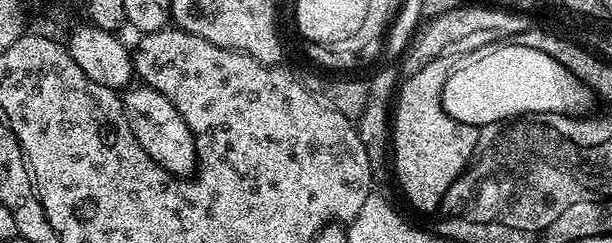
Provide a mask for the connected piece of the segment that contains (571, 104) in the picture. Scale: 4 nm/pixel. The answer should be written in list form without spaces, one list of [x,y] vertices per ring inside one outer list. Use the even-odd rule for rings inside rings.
[[[505,41],[497,45],[494,51],[483,54],[478,54],[478,59],[473,57],[462,62],[465,64],[458,71],[457,68],[450,70],[447,81],[443,85],[441,94],[443,109],[452,119],[463,125],[478,126],[483,121],[492,121],[496,115],[524,113],[526,109],[564,109],[567,113],[580,113],[581,107],[595,103],[594,94],[586,84],[547,53],[525,48],[514,41]]]

